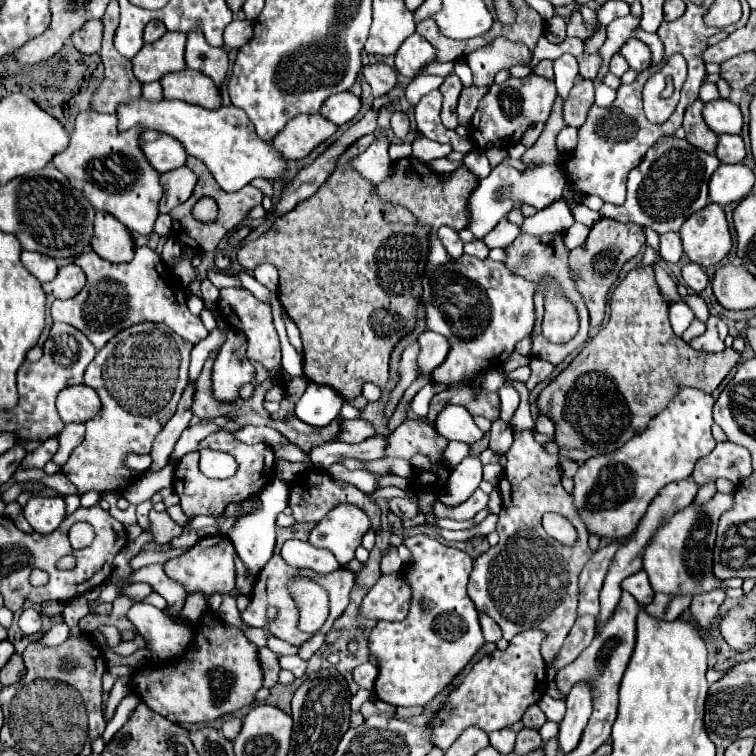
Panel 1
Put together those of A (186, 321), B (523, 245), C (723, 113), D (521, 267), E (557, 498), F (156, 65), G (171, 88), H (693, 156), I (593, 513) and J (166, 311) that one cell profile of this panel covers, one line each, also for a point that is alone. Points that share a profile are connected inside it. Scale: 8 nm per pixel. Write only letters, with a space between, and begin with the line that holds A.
A J
B D
C
E
F
G
H
I

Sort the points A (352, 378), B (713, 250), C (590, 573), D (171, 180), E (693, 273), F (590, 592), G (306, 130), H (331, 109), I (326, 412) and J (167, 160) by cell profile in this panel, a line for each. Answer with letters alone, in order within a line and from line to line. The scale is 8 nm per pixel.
A
B
C F
D
E
G
H
I
J

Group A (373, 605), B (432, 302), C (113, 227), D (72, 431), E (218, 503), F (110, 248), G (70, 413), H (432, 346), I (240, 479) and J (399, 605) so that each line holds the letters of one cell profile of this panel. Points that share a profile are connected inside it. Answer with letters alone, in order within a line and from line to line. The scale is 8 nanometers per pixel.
A J
B
C F
D
E I
G
H

